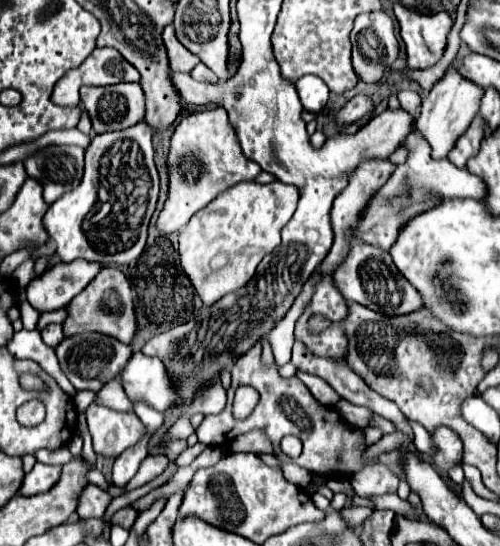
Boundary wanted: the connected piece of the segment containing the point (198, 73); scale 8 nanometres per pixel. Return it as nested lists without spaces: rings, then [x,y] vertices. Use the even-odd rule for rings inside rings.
[[[199,63],[193,71],[191,71],[191,77],[197,79],[197,81],[207,81],[207,83],[217,83],[219,77],[213,75],[213,71],[209,71],[209,67],[205,67],[205,63]]]

